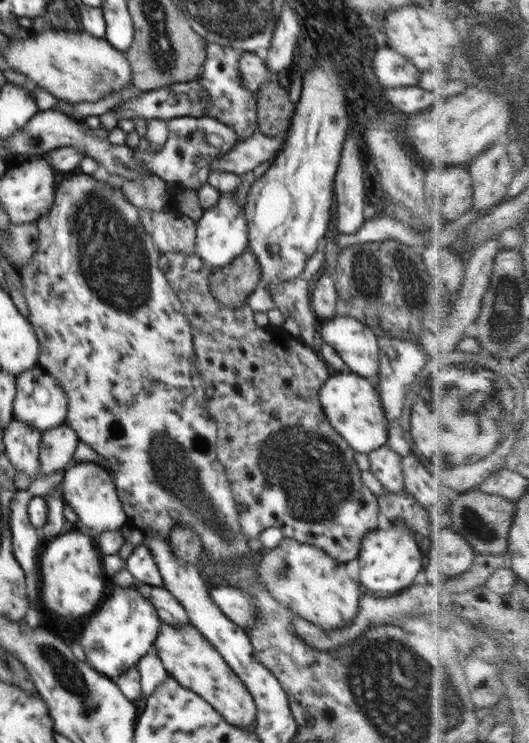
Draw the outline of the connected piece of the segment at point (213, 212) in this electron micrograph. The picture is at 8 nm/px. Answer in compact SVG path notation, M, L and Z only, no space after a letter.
M230 192L220 193L219 201L212 208L204 210L202 216L195 221L195 232L196 255L202 258L213 273L230 265L234 258L249 247L245 210L235 202Z

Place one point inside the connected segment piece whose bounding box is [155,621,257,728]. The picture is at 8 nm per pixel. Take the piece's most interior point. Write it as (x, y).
(189, 658)

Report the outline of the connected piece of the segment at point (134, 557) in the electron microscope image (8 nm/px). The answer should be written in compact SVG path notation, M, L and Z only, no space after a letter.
M139 543L129 555L126 564L128 572L132 574L135 582L155 587L163 586L163 578L158 565L146 545Z

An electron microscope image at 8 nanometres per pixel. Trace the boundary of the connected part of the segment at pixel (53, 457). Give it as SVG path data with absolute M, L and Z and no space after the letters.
M67 424L43 431L39 450L40 476L64 470L79 441L76 431Z

